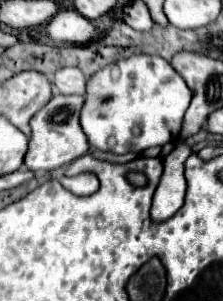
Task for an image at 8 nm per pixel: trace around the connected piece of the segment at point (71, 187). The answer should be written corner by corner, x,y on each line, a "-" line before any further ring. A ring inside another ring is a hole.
82,173
82,175
74,175
74,177
60,175
58,179
74,195
90,195
90,193
96,193
100,189
100,181
98,181
98,177
94,173
92,175
90,173

